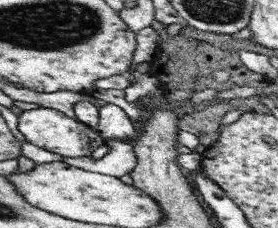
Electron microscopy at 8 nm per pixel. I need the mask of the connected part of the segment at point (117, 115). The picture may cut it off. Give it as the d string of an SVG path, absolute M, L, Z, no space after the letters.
M107 103L98 109L98 124L95 128L99 134L107 140L116 138L123 140L131 138L137 132L133 126L133 120L119 106Z

